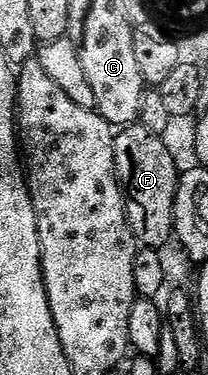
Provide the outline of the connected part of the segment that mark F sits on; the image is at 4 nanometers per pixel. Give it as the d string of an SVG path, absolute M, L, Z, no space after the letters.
M140 123L125 126L114 139L114 174L126 199L134 240L139 246L159 251L165 250L165 245L174 237L174 200L180 176L180 168L174 162L169 147L162 141L165 140L159 134L148 131Z

